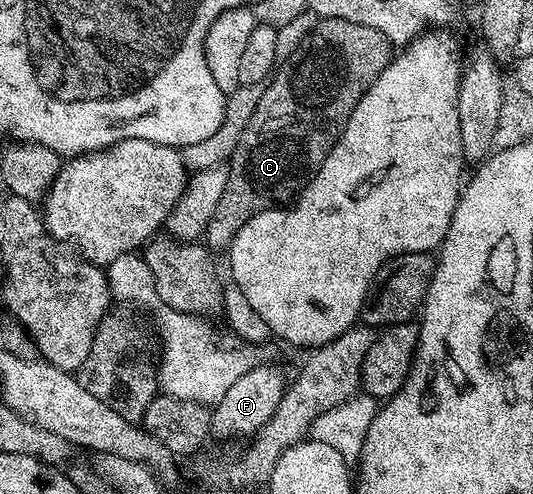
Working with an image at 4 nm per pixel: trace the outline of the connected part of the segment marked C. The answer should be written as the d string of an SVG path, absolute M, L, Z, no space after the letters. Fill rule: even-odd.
M320 19L317 22L311 33L300 42L297 51L277 66L260 91L258 109L254 117L250 117L234 149L228 167L226 189L218 200L218 209L214 209L214 217L210 217L206 232L209 248L231 247L238 229L242 229L250 217L277 205L291 204L299 196L308 186L309 179L316 176L322 161L326 161L330 149L344 131L350 113L354 113L354 105L358 105L366 89L370 89L370 85L387 69L393 58L394 44L382 33L378 33L378 29L354 25L354 21L345 19Z

